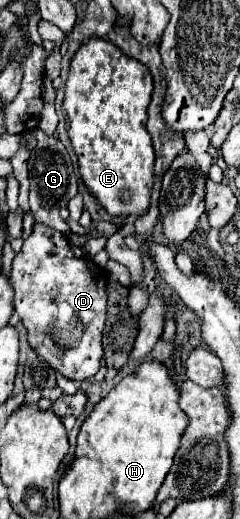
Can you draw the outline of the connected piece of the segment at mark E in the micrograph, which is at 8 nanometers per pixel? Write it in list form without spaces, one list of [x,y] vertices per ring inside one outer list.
[[[92,38],[80,46],[70,62],[70,76],[66,82],[64,114],[68,118],[68,136],[78,156],[80,178],[90,194],[110,216],[134,216],[140,218],[150,208],[150,194],[154,186],[154,148],[146,130],[146,108],[152,96],[152,74],[144,64],[124,56],[112,42]]]

